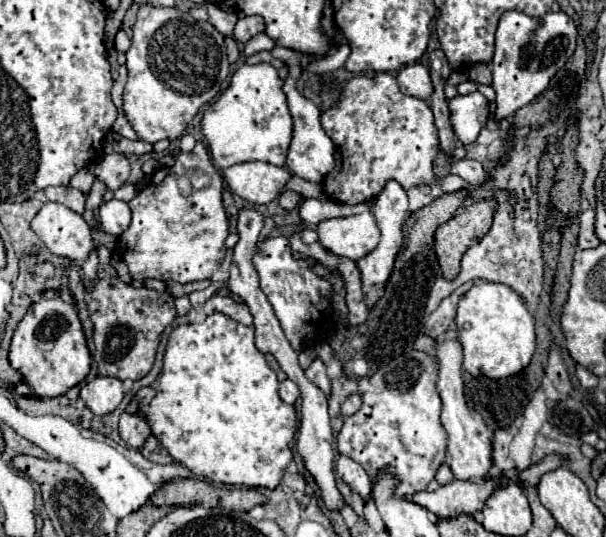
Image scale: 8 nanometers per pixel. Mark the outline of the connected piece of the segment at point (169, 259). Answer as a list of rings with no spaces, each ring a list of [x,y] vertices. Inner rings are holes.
[[[198,141],[190,153],[180,153],[166,175],[164,169],[156,171],[150,185],[130,201],[130,209],[132,223],[118,237],[118,245],[132,279],[172,279],[178,283],[192,283],[210,279],[212,273],[220,267],[226,255],[224,239],[230,233],[228,219],[222,207],[222,175],[214,167],[204,143]],[[192,169],[208,173],[212,183],[208,189],[194,191],[192,195],[184,197],[178,189],[178,179]]]

